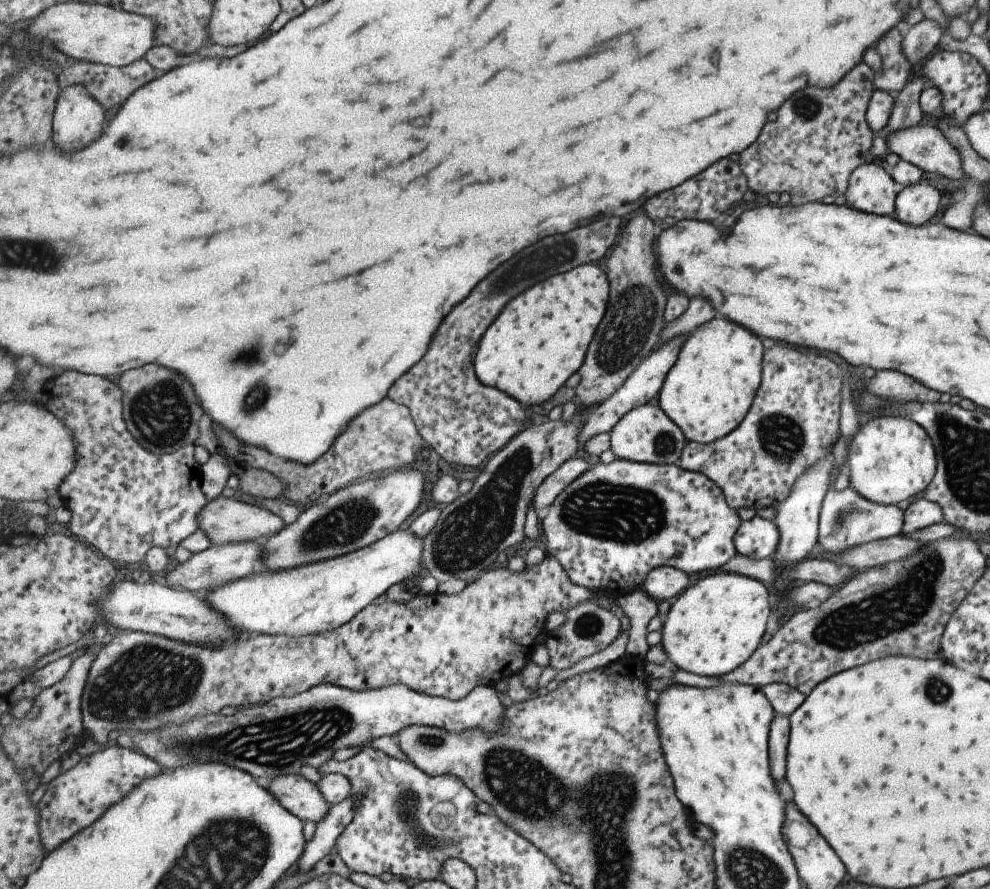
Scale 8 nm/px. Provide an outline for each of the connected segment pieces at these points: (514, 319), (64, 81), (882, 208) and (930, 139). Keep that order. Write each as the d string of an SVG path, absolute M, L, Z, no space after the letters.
M597 264L575 268L567 274L553 276L529 288L527 292L509 302L509 308L505 308L505 312L485 333L477 349L477 376L483 384L506 392L524 406L547 402L584 366L589 347L592 346L591 342L596 338L596 332L604 322L608 308L609 278Z
M146 57L140 58L130 65L122 67L110 67L108 64L92 63L87 61L78 61L73 65L64 68L57 74L57 80L61 94L63 89L84 85L84 87L96 98L105 110L113 110L113 108L121 108L125 104L125 100L129 100L129 96L133 92L137 92L141 86L149 84L151 80L157 78L157 70L147 60Z
M865 161L849 175L845 205L869 214L891 214L899 187L879 161Z
M915 125L901 130L893 131L886 138L888 153L893 152L902 161L914 164L923 172L933 172L939 176L958 179L964 174L960 165L960 156L950 145L950 142L935 127Z

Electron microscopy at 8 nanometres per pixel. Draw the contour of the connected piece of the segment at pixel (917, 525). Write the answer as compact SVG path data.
M923 498L915 500L902 513L901 535L911 535L916 530L941 522L942 519L941 509Z

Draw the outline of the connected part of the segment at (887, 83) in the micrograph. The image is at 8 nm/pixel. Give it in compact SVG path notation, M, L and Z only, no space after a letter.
M897 30L883 36L877 46L876 52L881 57L883 72L874 73L874 88L897 93L902 89L907 80L911 64L901 54L902 38Z

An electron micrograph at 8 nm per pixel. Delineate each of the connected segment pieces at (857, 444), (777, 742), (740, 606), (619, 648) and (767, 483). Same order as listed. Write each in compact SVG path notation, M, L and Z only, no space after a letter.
M879 417L863 423L849 444L849 486L863 498L884 505L899 504L927 488L936 471L935 451L927 433L901 417Z
M776 716L769 728L769 770L775 784L785 776L785 746L787 746L787 716Z
M721 571L699 579L671 605L663 624L661 643L665 645L670 656L669 666L699 676L715 678L735 671L737 667L748 661L752 652L759 647L761 634L766 631L765 626L771 626L767 622L767 616L769 616L767 598L769 598L769 594L761 582L739 573Z
M623 632L617 636L617 640L611 644L611 646L607 646L607 648L603 648L603 650L599 650L597 654L593 654L593 656L587 656L587 658L581 658L575 666L571 666L571 668L563 668L563 670L558 670L556 675L553 677L553 680L556 681L564 681L573 675L578 675L581 673L586 673L587 671L591 671L595 668L603 667L612 663L613 661L617 661L627 655L626 645L628 642L629 634Z
M777 342L775 346L771 346L769 350L765 350L763 356L763 378L761 379L761 384L756 392L756 396L752 400L752 406L749 407L749 414L745 417L741 426L737 427L731 435L727 435L723 439L717 439L706 445L697 441L688 441L679 460L679 466L688 471L703 473L713 480L713 482L720 485L728 503L732 505L734 509L751 508L757 510L758 508L779 505L788 498L796 480L824 456L824 453L830 448L830 443L838 436L839 402L841 402L839 389L841 388L842 381L843 376L841 376L841 370L839 370L831 360L827 360L825 356L819 356L819 354L815 354L815 352L811 352L811 350L809 350L809 352L803 352L803 350L793 348L793 346L789 346L789 350L787 350L785 344Z

